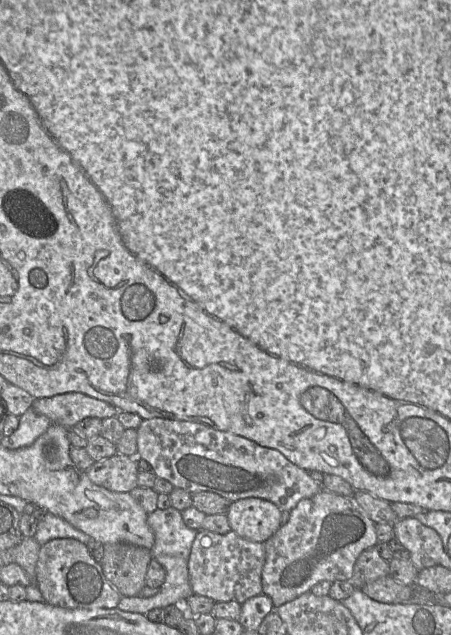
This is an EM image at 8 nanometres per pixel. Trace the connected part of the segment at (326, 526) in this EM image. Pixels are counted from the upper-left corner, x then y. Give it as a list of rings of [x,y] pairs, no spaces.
[[[321,489],[313,497],[300,500],[290,511],[289,521],[281,525],[274,535],[264,542],[266,557],[262,570],[262,594],[271,598],[276,609],[310,591],[321,581],[348,581],[353,576],[359,555],[377,543],[376,523],[352,498]]]

